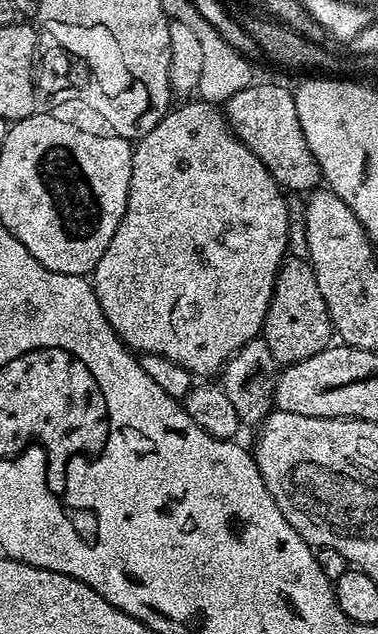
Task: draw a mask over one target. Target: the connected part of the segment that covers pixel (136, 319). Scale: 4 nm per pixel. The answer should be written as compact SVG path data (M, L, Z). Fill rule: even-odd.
M207 102L180 103L183 104L180 107L172 106L162 121L134 144L125 217L121 217L121 225L117 225L113 241L109 241L109 249L105 249L105 253L101 253L101 261L97 261L93 272L93 286L109 325L132 352L169 357L169 361L181 365L192 376L215 377L211 375L217 374L226 365L227 359L233 358L254 335L256 338L262 332L269 301L273 297L275 278L288 254L287 230L291 227L291 219L287 216L287 203L283 200L284 192L279 184L264 163L231 130L224 112Z

